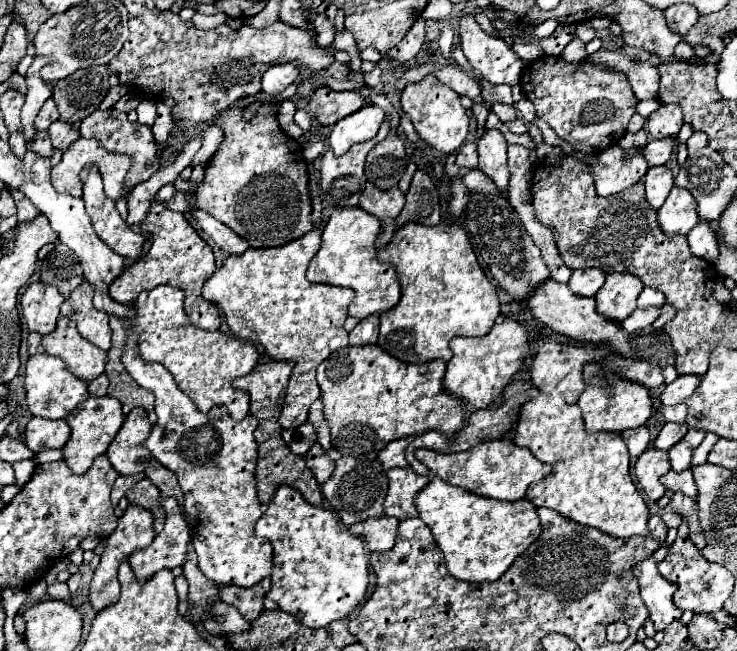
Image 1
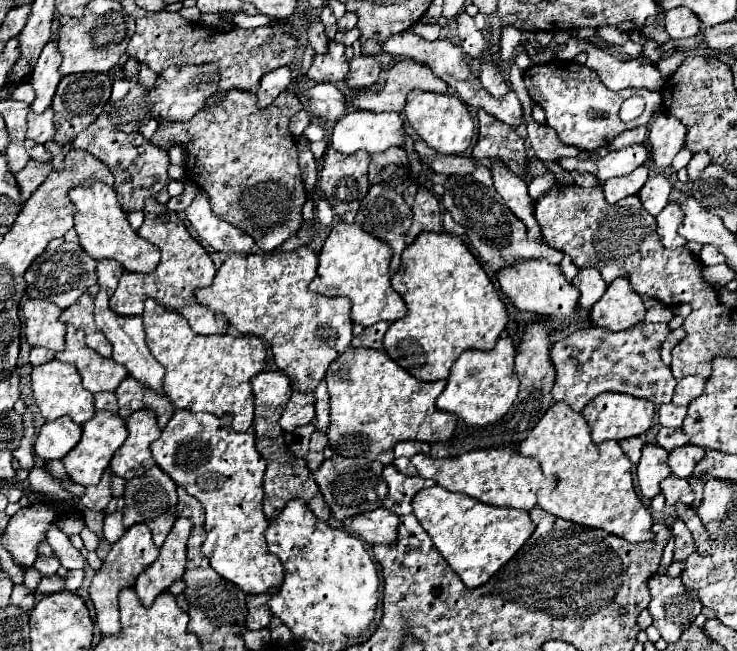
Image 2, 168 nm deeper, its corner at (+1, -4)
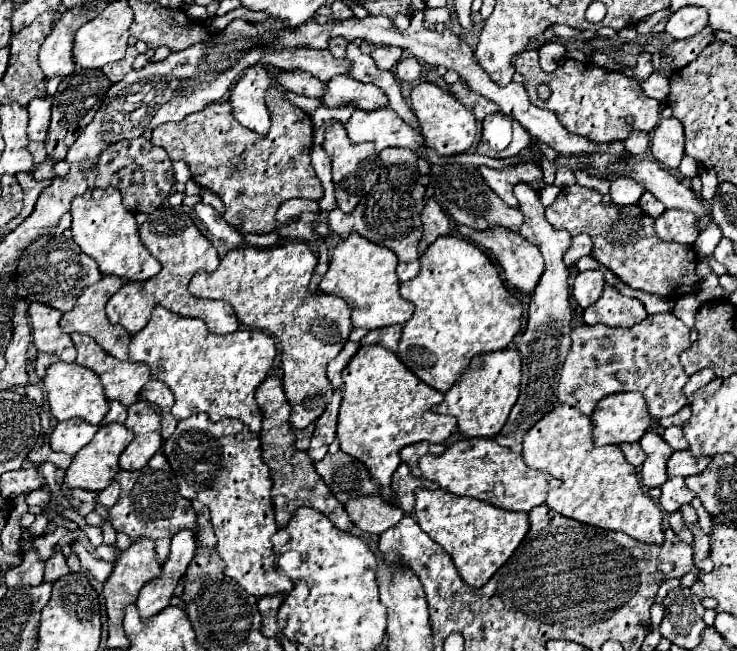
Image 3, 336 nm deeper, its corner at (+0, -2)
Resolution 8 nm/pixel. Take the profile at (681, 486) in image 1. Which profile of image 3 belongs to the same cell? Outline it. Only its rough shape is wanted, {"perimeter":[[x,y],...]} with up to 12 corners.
{"perimeter":[[684,477],[662,485],[660,505],[674,513],[696,495],[684,485]]}

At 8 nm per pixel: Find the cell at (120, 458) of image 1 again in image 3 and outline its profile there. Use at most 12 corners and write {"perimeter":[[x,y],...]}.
{"perimeter":[[138,401],[124,423],[134,441],[120,455],[120,469],[142,469],[162,447],[156,405]]}

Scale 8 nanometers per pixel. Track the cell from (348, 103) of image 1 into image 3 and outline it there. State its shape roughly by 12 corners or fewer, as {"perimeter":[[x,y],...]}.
{"perimeter":[[278,71],[286,91],[322,99],[326,83],[300,71]]}

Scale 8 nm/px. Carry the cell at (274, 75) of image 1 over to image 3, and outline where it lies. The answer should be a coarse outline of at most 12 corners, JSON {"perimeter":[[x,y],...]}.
{"perimeter":[[246,69],[228,97],[236,121],[260,135],[270,117],[264,93],[270,73]]}

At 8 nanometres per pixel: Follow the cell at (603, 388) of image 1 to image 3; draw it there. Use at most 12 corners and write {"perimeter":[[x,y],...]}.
{"perimeter":[[640,393],[604,397],[594,445],[636,443],[650,427]]}

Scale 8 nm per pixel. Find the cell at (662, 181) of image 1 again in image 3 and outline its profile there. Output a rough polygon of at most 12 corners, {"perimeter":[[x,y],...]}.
{"perimeter":[[648,191],[638,205],[648,217],[654,219],[664,213],[664,207]]}

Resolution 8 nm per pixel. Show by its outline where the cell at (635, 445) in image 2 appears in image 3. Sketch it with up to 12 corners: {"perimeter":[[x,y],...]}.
{"perimeter":[[622,443],[624,457],[634,467],[646,459],[640,443]]}

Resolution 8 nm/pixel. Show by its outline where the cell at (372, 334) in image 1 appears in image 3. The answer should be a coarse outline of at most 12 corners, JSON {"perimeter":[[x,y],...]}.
{"perimeter":[[402,325],[368,331],[362,343],[396,351]]}

